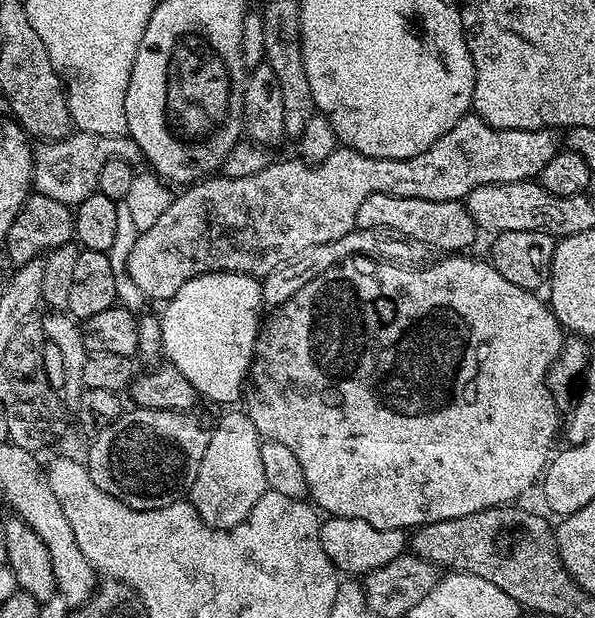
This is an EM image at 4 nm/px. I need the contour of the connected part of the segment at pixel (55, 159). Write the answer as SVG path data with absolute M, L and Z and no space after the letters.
M88 130L74 131L60 141L41 142L36 146L38 148L31 156L34 162L31 175L34 191L70 206L78 205L85 200L85 196L98 191L97 176L101 176L101 167L109 160L125 160L132 164L144 161L139 145L119 132L94 134Z

